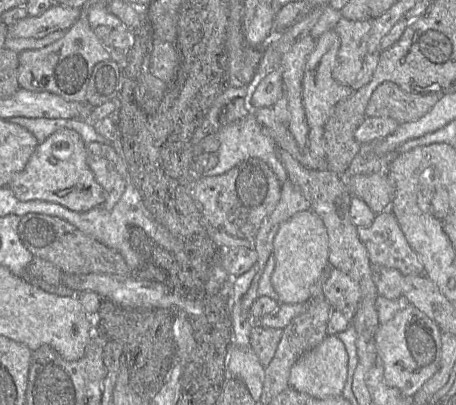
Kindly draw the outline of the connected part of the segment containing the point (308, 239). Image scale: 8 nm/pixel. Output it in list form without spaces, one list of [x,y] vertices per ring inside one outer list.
[[[312,210],[301,211],[280,225],[273,243],[272,254],[275,257],[275,269],[271,282],[278,294],[278,302],[283,304],[298,304],[308,302],[322,273],[328,268],[329,238],[322,219]]]

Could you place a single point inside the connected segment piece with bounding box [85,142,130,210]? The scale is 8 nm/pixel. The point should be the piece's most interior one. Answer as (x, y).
(109, 169)

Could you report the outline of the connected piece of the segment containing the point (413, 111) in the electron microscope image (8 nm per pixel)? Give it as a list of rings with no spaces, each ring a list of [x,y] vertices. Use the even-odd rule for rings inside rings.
[[[384,82],[373,92],[366,115],[391,118],[399,124],[412,122],[426,115],[439,98],[437,94],[411,93],[393,82]]]

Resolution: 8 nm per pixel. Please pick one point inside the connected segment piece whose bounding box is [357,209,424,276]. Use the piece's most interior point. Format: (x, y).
(385, 242)

